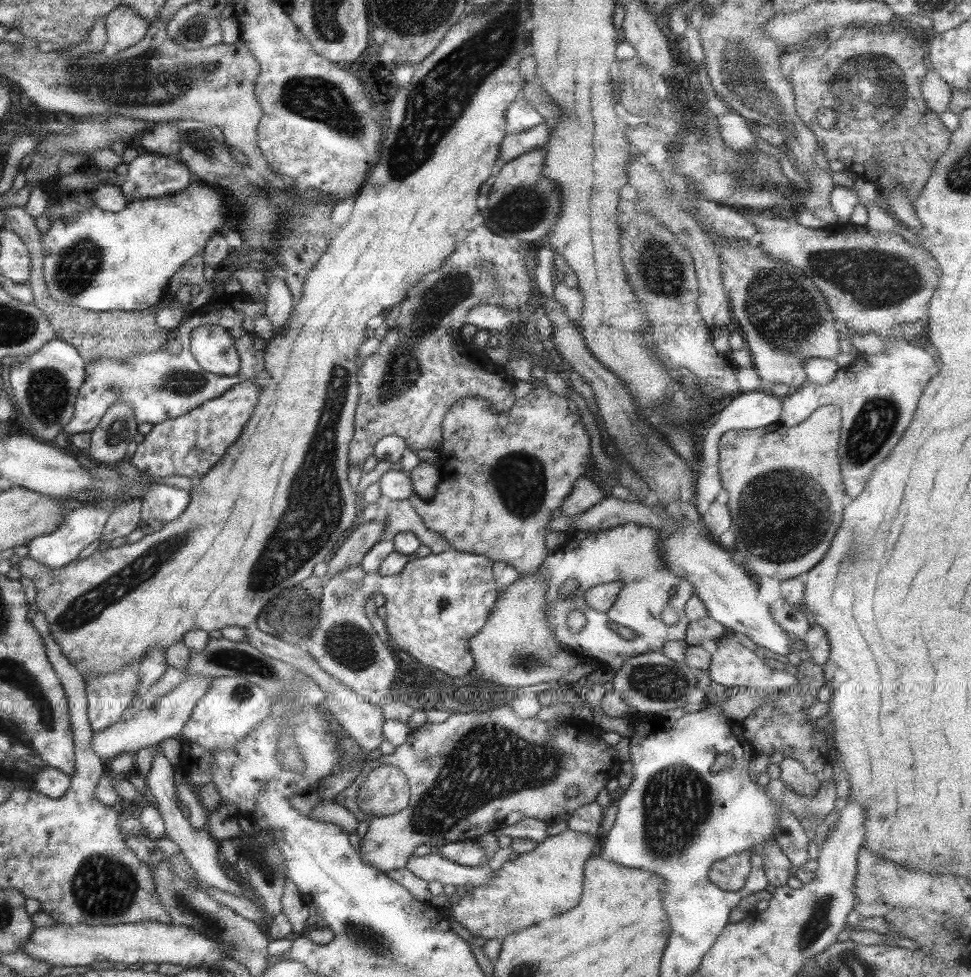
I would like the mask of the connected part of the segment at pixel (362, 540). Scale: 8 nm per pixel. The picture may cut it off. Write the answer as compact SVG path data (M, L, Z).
M385 518L379 521L360 522L353 531L343 539L341 546L331 558L327 559L326 573L321 578L325 583L333 573L349 567L359 565L363 555L376 543L385 530Z

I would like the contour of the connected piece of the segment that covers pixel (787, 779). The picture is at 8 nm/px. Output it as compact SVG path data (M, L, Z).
M784 758L778 763L778 766L781 771L778 779L783 782L785 787L792 790L795 796L809 798L816 796L816 790L820 787L819 781L797 760Z

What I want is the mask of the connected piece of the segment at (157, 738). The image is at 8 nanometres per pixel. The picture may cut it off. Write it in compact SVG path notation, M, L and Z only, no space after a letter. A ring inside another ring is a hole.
M189 674L171 693L165 697L161 696L153 704L135 712L129 720L114 722L101 731L91 733L89 748L102 762L107 763L114 757L119 757L123 752L135 753L136 750L153 747L165 738L173 738L183 728L184 722L191 715L193 705L208 690L210 680L211 678L205 678L201 674L193 674L193 676Z

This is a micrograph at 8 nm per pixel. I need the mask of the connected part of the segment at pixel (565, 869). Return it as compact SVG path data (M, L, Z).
M565 830L556 835L549 835L537 843L529 852L518 854L513 861L507 859L487 883L473 887L471 891L455 892L449 895L450 915L472 936L479 936L485 941L491 938L502 939L515 930L531 926L540 920L551 918L555 914L567 912L576 906L583 888L583 863L592 855L591 850L599 837L587 836L581 832Z

